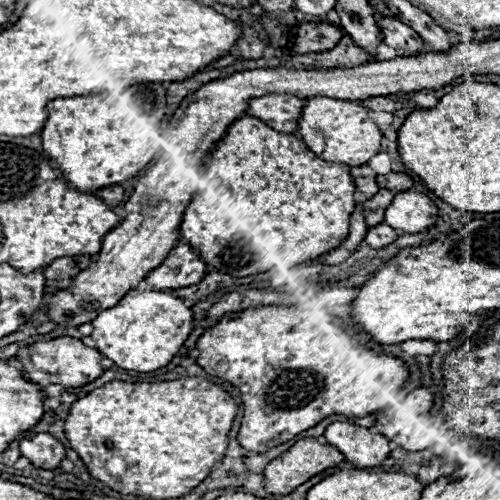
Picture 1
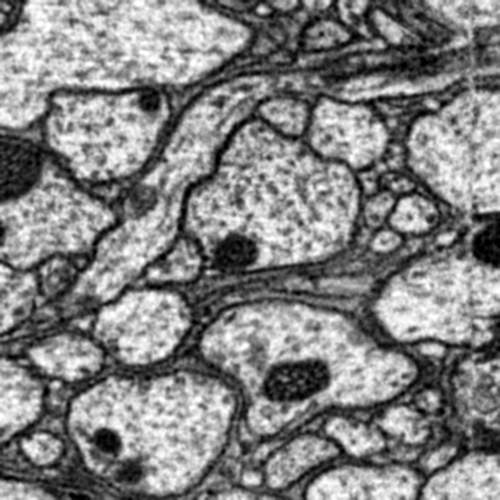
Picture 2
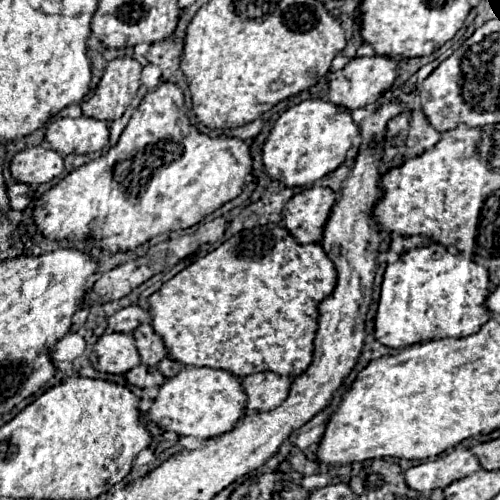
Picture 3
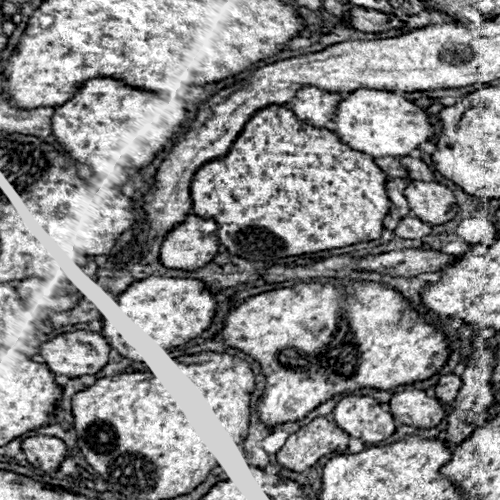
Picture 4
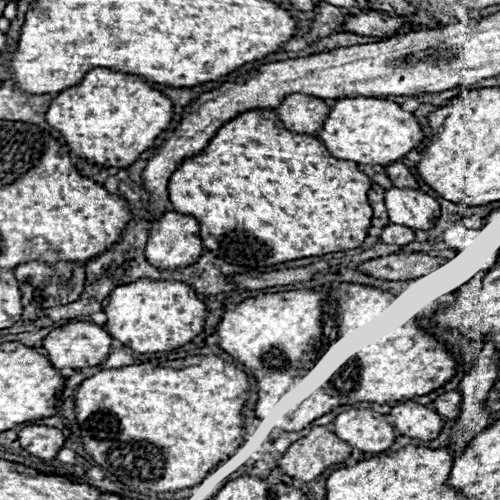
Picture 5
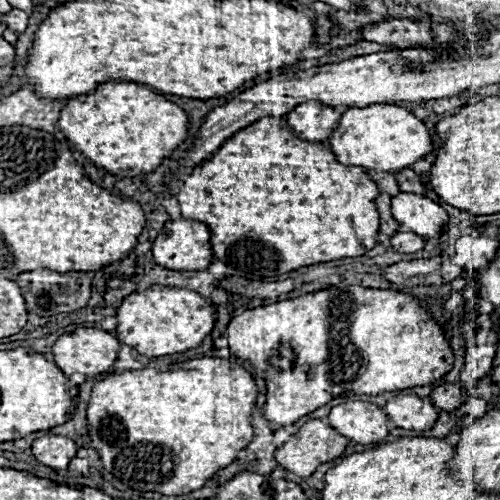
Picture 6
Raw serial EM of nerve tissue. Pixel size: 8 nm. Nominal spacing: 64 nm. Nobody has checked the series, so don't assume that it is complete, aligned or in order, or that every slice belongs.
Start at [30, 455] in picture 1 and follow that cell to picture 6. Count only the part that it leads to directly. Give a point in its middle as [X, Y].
[55, 451]

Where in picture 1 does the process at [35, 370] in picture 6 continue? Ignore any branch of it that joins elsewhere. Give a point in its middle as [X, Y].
[2, 403]

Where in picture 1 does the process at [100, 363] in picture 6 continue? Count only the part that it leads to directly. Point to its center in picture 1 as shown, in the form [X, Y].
[64, 362]

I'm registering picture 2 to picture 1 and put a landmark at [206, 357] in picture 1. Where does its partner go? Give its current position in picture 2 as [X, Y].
[203, 354]

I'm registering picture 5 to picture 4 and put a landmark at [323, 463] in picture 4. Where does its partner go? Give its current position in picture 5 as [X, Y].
[323, 474]

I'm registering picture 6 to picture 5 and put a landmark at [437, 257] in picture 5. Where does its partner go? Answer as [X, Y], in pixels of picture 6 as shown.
[444, 265]

